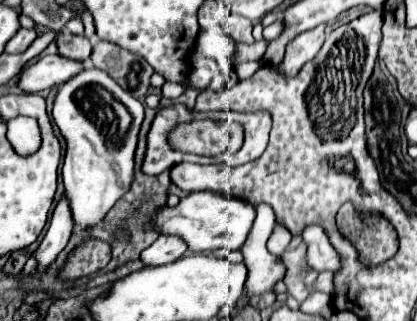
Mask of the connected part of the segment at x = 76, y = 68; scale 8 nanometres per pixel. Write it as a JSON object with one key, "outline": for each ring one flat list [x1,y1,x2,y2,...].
{"outline":[[60,54,44,56,34,62,30,62,22,72,18,80,18,88,26,94,40,92,46,88,54,88,76,76,84,66,76,60,68,60]]}

